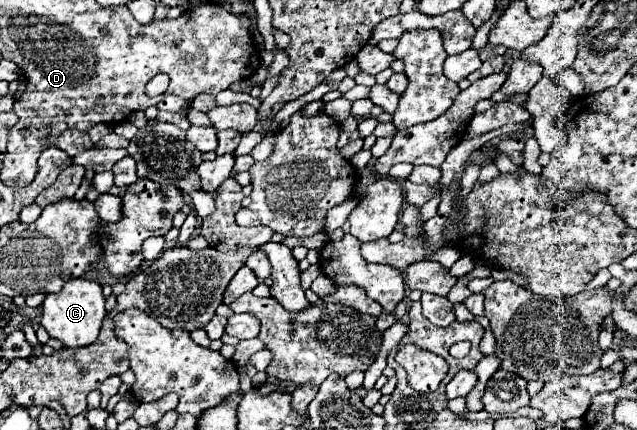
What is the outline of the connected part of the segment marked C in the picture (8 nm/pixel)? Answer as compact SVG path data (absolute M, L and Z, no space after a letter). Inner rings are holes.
M69 279L59 293L45 297L41 309L43 309L41 325L45 327L45 331L53 339L63 341L65 347L69 347L69 349L79 349L79 347L91 345L99 335L103 317L107 315L101 285L97 281L89 281L89 279Z

